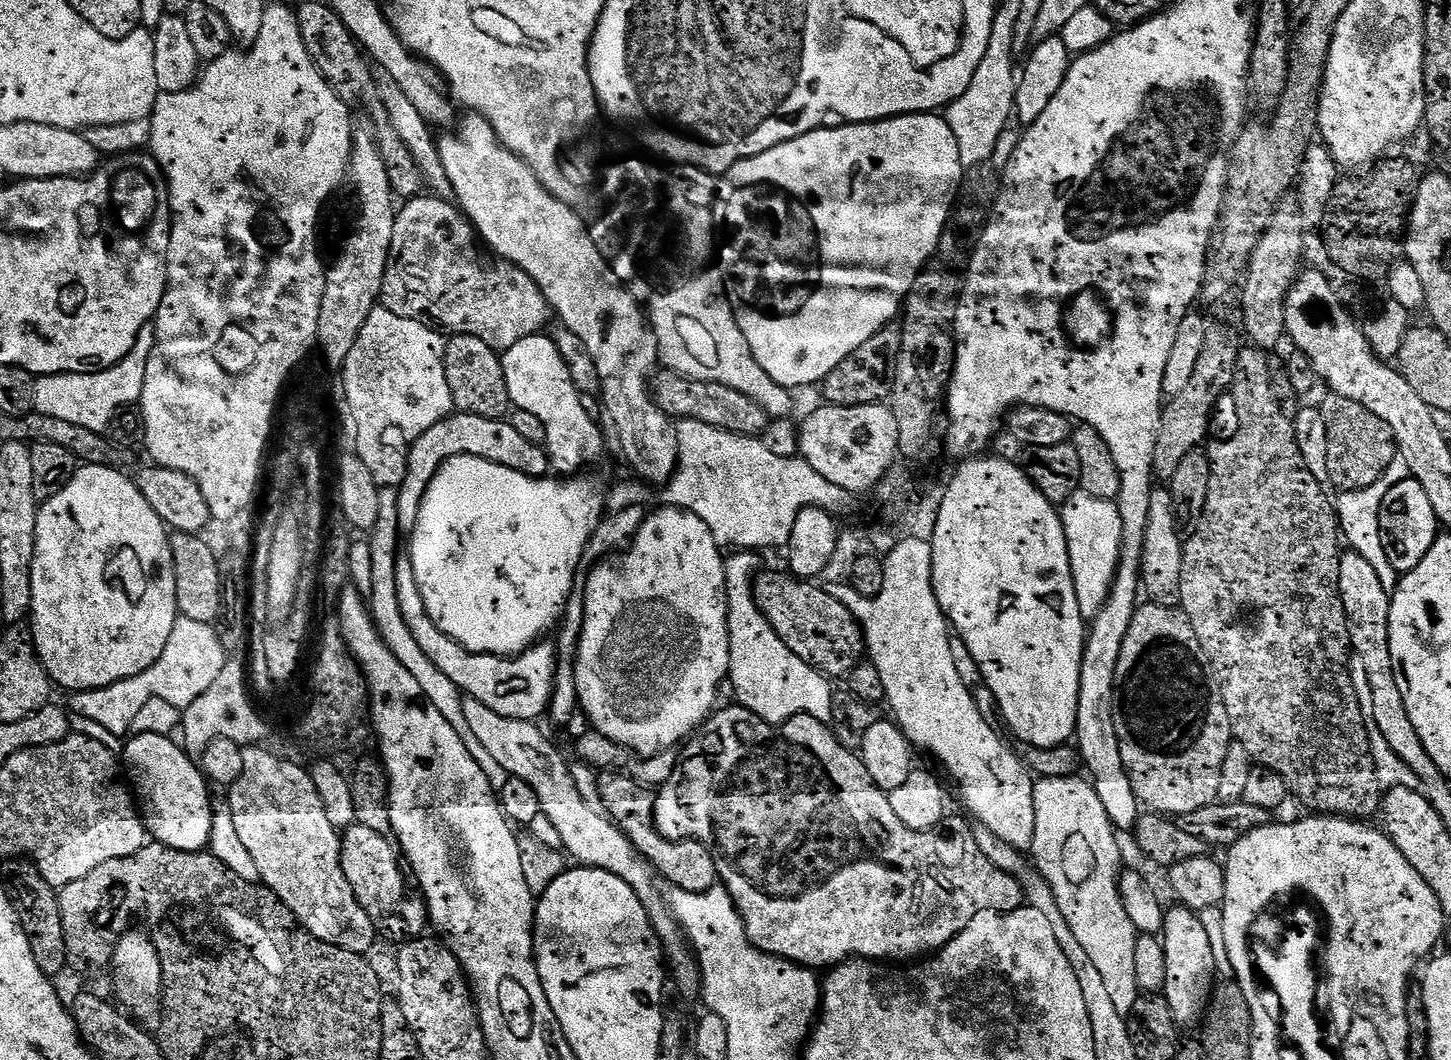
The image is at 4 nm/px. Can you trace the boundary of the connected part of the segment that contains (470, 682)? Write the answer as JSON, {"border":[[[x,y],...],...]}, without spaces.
{"border":[[[400,550],[396,553],[394,586],[398,590],[402,618],[410,634],[414,634],[414,642],[418,642],[426,658],[430,658],[430,662],[434,662],[434,666],[438,666],[438,670],[442,670],[442,674],[446,674],[446,678],[450,678],[450,682],[454,682],[454,686],[458,686],[467,699],[482,702],[482,706],[490,706],[494,714],[515,720],[536,722],[540,715],[543,717],[549,711],[556,672],[556,649],[551,643],[537,642],[518,656],[483,656],[477,652],[468,652],[458,642],[454,642],[454,638],[442,634],[442,630],[434,626],[426,610],[426,602],[422,602],[418,578],[414,578],[411,551]]]}

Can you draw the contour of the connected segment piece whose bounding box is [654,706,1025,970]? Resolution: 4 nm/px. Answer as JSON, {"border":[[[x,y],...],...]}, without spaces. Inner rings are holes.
{"border":[[[722,708],[713,711],[700,725],[698,735],[683,745],[684,756],[682,752],[677,759],[674,774],[670,774],[667,782],[655,793],[654,822],[657,830],[668,840],[697,840],[712,849],[719,883],[728,889],[730,898],[740,911],[748,940],[758,950],[813,970],[828,970],[853,958],[873,962],[912,962],[915,956],[927,957],[944,948],[968,925],[974,914],[982,914],[982,910],[1014,912],[1025,903],[1020,883],[1010,874],[998,870],[998,866],[994,866],[994,862],[978,850],[971,823],[948,818],[936,828],[919,832],[910,830],[906,822],[901,822],[898,814],[894,814],[894,806],[890,806],[888,793],[876,785],[874,778],[870,778],[870,770],[866,770],[863,759],[853,749],[842,746],[825,721],[813,716],[795,716],[787,720],[781,730],[777,725],[758,718],[758,714],[748,708]]]}

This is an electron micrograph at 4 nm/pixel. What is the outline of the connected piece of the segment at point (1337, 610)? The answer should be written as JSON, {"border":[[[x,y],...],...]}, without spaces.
{"border":[[[1251,346],[1241,347],[1238,354],[1238,366],[1234,374],[1234,382],[1230,389],[1230,400],[1236,403],[1236,433],[1229,438],[1225,444],[1220,444],[1216,449],[1211,449],[1210,455],[1212,458],[1212,473],[1210,474],[1210,486],[1208,487],[1208,497],[1206,498],[1206,510],[1202,514],[1199,524],[1195,525],[1192,537],[1187,537],[1184,545],[1184,557],[1182,558],[1182,598],[1180,599],[1180,608],[1190,618],[1190,626],[1194,626],[1194,634],[1198,634],[1198,642],[1202,646],[1204,655],[1210,665],[1211,671],[1214,673],[1217,688],[1222,694],[1222,702],[1226,706],[1226,714],[1230,714],[1230,726],[1232,727],[1232,735],[1235,743],[1246,746],[1246,754],[1250,754],[1250,758],[1261,768],[1269,768],[1278,774],[1282,774],[1282,778],[1286,782],[1289,793],[1293,797],[1296,796],[1302,803],[1316,814],[1323,814],[1326,816],[1342,816],[1345,818],[1355,818],[1361,822],[1367,821],[1368,816],[1372,816],[1381,811],[1382,808],[1382,789],[1378,778],[1376,777],[1376,763],[1372,757],[1372,747],[1370,746],[1370,738],[1368,737],[1368,727],[1364,721],[1366,715],[1365,705],[1358,698],[1358,694],[1354,690],[1354,682],[1352,681],[1352,673],[1354,671],[1354,653],[1352,650],[1352,643],[1350,642],[1350,630],[1348,629],[1348,619],[1346,618],[1346,610],[1342,606],[1342,594],[1338,586],[1338,570],[1340,569],[1340,558],[1342,555],[1342,533],[1340,531],[1340,522],[1336,514],[1333,501],[1328,501],[1328,496],[1324,493],[1325,485],[1318,478],[1314,478],[1314,474],[1310,474],[1310,470],[1306,470],[1306,462],[1302,458],[1302,450],[1298,450],[1298,438],[1296,437],[1296,426],[1293,421],[1286,418],[1286,414],[1282,414],[1282,410],[1278,410],[1278,402],[1274,402],[1274,393],[1270,391],[1270,374],[1273,370],[1273,365],[1268,364],[1269,353],[1259,348]]]}

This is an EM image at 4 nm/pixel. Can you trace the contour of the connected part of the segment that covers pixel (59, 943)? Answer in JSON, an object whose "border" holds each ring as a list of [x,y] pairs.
{"border":[[[8,858],[3,864],[2,884],[7,888],[14,910],[22,922],[22,930],[30,942],[30,950],[34,950],[34,962],[38,962],[38,966],[48,977],[56,978],[56,975],[70,964],[66,934],[62,930],[62,910],[57,889],[52,888],[46,878],[42,878],[35,864],[27,858]]]}

